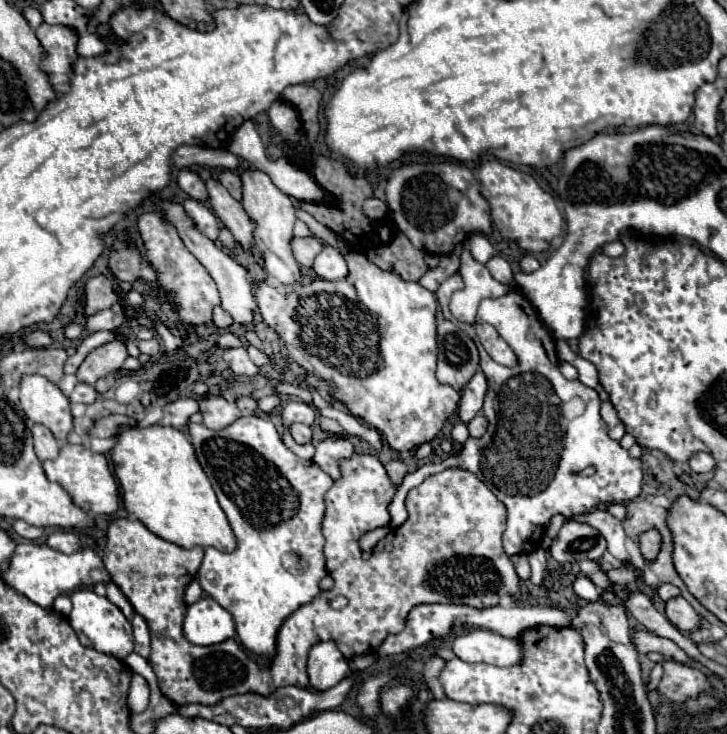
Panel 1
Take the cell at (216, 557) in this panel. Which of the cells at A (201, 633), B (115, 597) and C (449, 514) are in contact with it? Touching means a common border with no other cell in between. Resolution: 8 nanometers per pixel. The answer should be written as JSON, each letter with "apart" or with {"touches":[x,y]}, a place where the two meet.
{"A":{"touches":[227,611]},"B":"apart","C":{"touches":[321,528]}}

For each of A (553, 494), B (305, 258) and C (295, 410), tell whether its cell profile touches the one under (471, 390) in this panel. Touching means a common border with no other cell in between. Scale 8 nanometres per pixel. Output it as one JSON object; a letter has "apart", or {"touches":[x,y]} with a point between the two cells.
{"A":{"touches":[487,383]},"B":"apart","C":"apart"}

